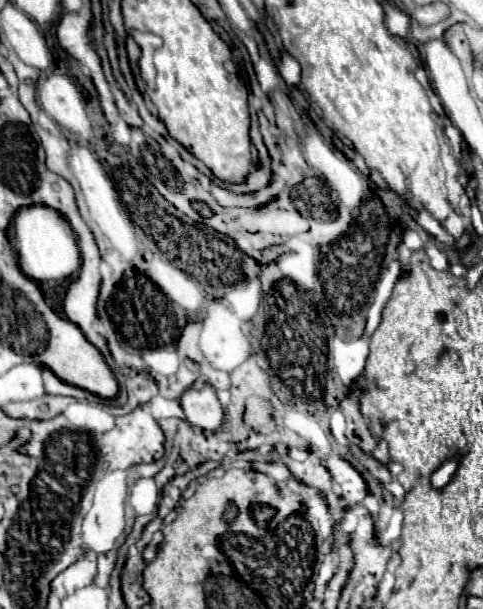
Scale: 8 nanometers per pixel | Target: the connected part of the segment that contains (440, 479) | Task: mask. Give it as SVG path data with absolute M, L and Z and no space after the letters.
M458 456L446 460L446 462L432 474L432 486L434 486L434 488L442 488L444 484L448 484L448 482L452 480L452 476L454 476L454 472L456 472L456 468L458 468L458 460L460 460Z

